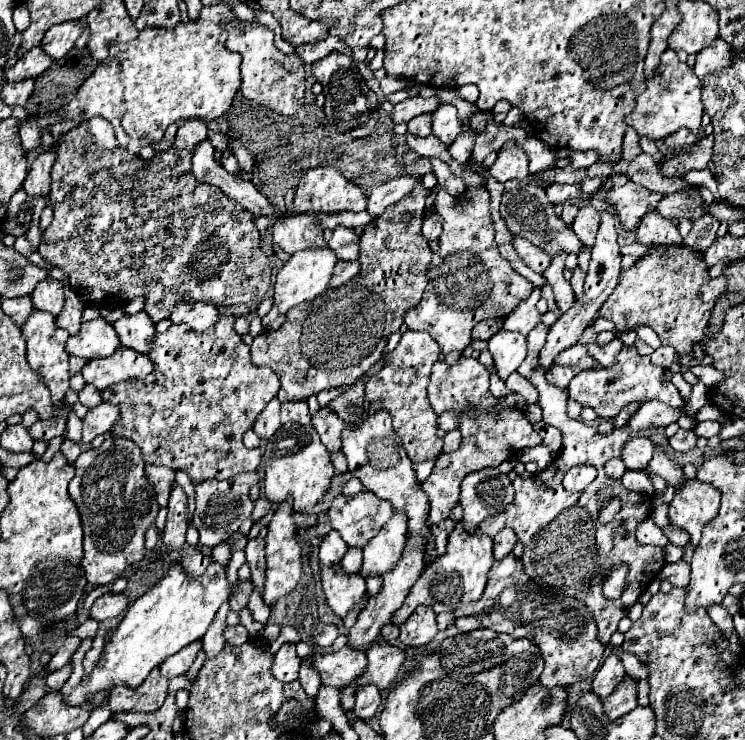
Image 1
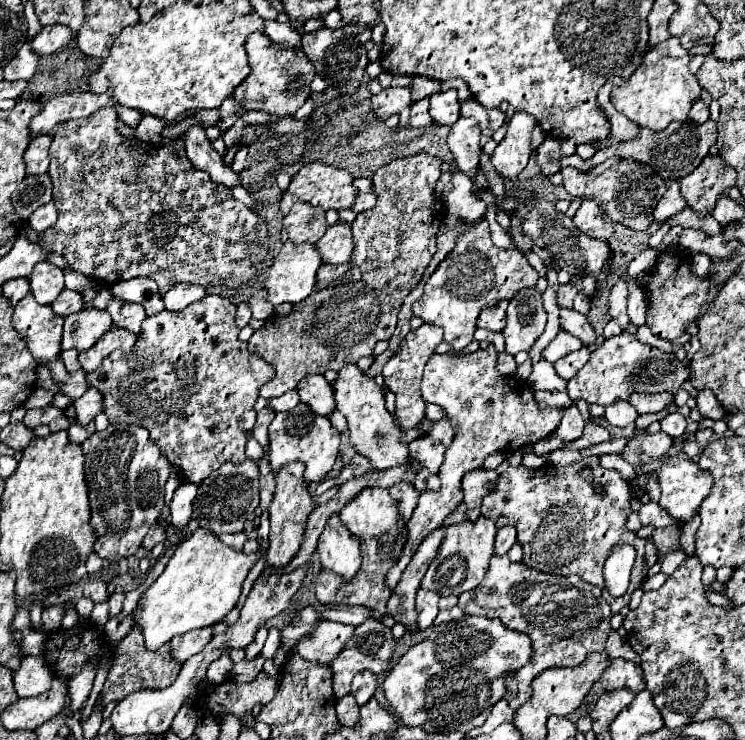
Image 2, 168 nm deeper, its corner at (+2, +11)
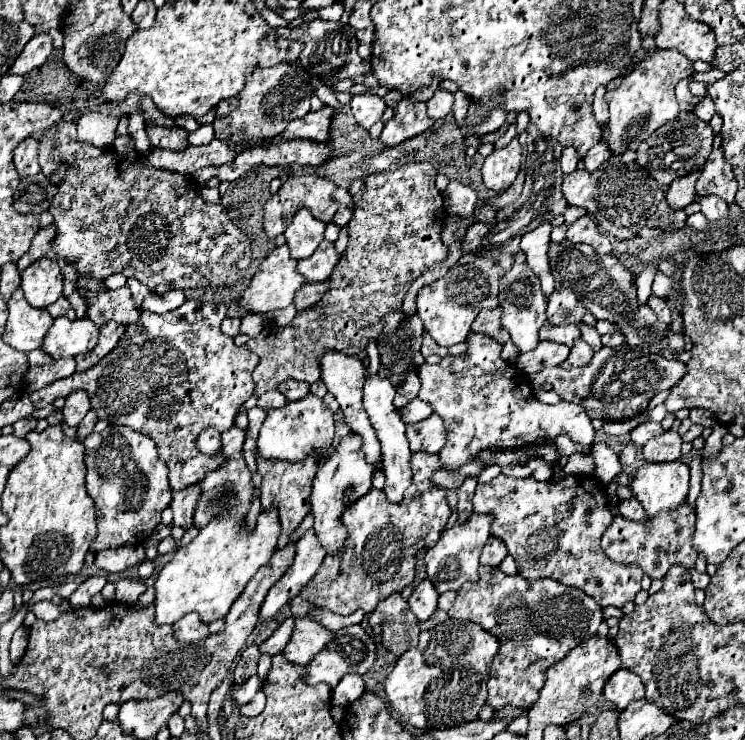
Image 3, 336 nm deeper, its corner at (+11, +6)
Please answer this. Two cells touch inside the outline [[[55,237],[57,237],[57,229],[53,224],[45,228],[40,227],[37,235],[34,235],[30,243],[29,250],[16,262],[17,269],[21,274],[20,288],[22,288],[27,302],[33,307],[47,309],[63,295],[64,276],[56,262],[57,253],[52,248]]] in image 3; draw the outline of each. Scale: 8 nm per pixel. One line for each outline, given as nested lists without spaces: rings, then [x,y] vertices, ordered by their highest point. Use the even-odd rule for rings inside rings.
[[[53,224],[45,228],[40,227],[37,235],[34,235],[30,243],[29,250],[26,251],[25,255],[22,255],[21,259],[17,260],[17,269],[23,272],[30,264],[41,258],[49,258],[57,261],[57,253],[52,248],[55,237],[57,237],[57,229]]]
[[[41,258],[20,272],[25,299],[37,308],[49,307],[63,295],[63,274],[55,260]]]

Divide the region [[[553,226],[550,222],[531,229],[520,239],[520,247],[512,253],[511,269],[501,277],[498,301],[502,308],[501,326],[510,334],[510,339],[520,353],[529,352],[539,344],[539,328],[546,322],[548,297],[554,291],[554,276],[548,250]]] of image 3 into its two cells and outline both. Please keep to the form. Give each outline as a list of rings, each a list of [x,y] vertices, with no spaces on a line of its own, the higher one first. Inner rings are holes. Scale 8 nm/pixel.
[[[550,222],[540,224],[535,229],[531,229],[520,239],[520,248],[526,254],[526,261],[529,269],[533,270],[540,281],[542,292],[545,297],[551,296],[554,291],[554,276],[550,265],[550,257],[548,250],[550,248],[550,234],[552,234],[553,226]]]
[[[519,247],[512,253],[513,264],[511,269],[505,272],[501,277],[498,301],[502,308],[501,326],[510,334],[510,339],[514,346],[518,348],[520,353],[529,352],[539,344],[539,328],[546,322],[546,308],[548,305],[548,297],[542,292],[542,287],[538,277],[529,269],[526,261],[524,250]]]

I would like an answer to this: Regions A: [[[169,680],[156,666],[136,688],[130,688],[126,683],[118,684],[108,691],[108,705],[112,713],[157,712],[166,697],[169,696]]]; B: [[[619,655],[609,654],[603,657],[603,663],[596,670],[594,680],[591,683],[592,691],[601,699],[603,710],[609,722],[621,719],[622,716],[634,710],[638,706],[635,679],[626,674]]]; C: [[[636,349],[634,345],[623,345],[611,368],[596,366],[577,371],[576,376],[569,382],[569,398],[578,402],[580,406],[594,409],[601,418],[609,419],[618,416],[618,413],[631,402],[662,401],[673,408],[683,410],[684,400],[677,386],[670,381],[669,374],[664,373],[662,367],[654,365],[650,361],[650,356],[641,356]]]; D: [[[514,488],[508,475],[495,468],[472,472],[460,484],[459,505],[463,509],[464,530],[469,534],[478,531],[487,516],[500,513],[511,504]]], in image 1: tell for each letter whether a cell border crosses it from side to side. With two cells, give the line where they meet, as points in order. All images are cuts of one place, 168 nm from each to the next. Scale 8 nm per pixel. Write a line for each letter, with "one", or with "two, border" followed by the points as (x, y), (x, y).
A: one
B: two, border (627, 675), (611, 693), (601, 699)
C: one
D: one

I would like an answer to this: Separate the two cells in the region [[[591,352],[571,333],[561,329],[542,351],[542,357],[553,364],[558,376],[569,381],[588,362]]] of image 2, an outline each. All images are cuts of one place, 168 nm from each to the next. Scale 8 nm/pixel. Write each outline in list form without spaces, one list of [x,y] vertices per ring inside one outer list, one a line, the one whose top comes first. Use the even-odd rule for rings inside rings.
[[[561,329],[560,332],[554,337],[554,340],[542,351],[542,357],[550,363],[556,363],[558,359],[564,357],[574,351],[582,349],[585,345],[582,344],[582,341],[578,340],[577,337],[574,337],[571,333]]]
[[[584,346],[578,351],[574,351],[558,359],[556,363],[553,363],[554,370],[558,376],[569,381],[588,362],[590,355],[590,349]]]

